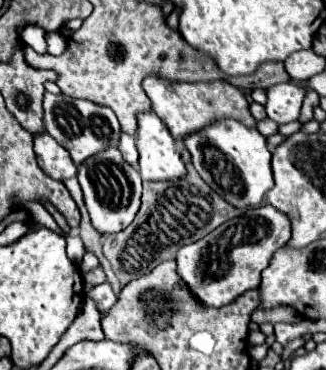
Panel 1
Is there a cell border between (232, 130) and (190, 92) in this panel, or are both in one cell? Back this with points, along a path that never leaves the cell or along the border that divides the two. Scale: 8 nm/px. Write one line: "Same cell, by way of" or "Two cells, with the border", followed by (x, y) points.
Two cells, with the border (181, 144), (182, 140), (189, 133), (199, 131), (199, 129), (206, 127), (209, 123), (214, 123), (217, 119), (236, 119), (249, 127), (256, 127)

